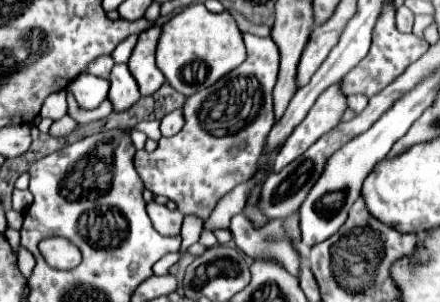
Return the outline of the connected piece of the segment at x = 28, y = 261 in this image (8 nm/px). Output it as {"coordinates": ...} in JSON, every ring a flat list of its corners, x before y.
{"coordinates":[[19,247,17,253,19,269,25,277,29,277,36,263,35,258,24,247]]}

